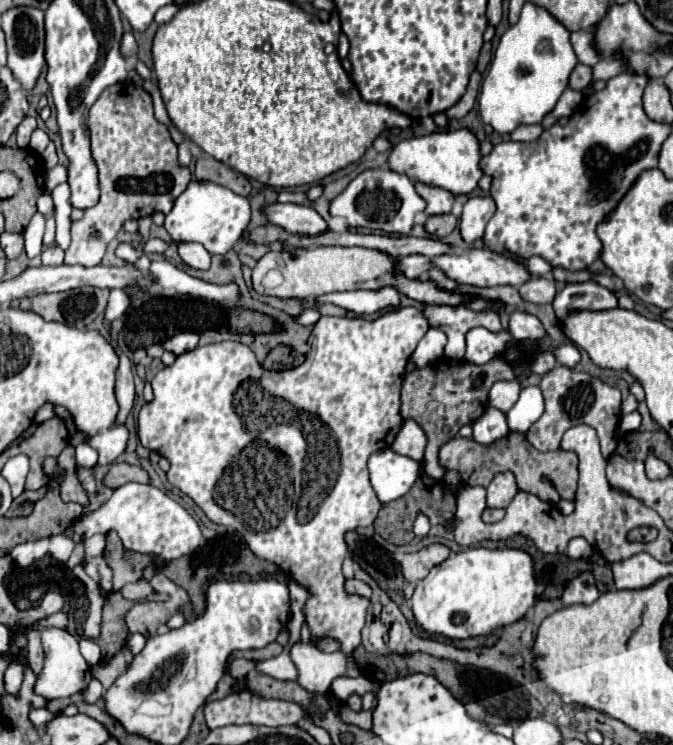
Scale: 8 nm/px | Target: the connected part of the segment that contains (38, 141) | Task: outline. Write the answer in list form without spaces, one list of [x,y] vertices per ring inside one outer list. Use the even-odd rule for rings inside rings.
[[[37,128],[31,135],[29,146],[36,153],[42,153],[50,143],[50,138],[46,132]]]

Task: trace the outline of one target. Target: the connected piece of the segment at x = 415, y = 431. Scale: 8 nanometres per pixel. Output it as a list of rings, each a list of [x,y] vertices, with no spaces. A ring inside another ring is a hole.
[[[406,419],[402,429],[398,431],[394,443],[392,443],[392,449],[396,453],[400,453],[400,455],[406,455],[406,457],[412,457],[416,461],[422,461],[426,443],[428,443],[428,437],[426,437],[424,429],[414,419]]]

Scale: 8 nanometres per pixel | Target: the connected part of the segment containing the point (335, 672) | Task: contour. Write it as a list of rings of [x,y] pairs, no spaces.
[[[305,625],[300,639],[294,643],[294,663],[300,673],[298,683],[316,695],[316,705],[320,707],[320,713],[324,713],[328,709],[326,693],[330,691],[330,683],[346,673],[347,658],[342,651],[318,651],[310,638],[310,630]]]

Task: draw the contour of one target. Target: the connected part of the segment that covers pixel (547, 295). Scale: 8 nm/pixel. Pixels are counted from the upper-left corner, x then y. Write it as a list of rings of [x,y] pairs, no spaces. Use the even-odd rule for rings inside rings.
[[[532,277],[528,283],[520,287],[520,295],[530,303],[552,303],[556,295],[552,277]]]

